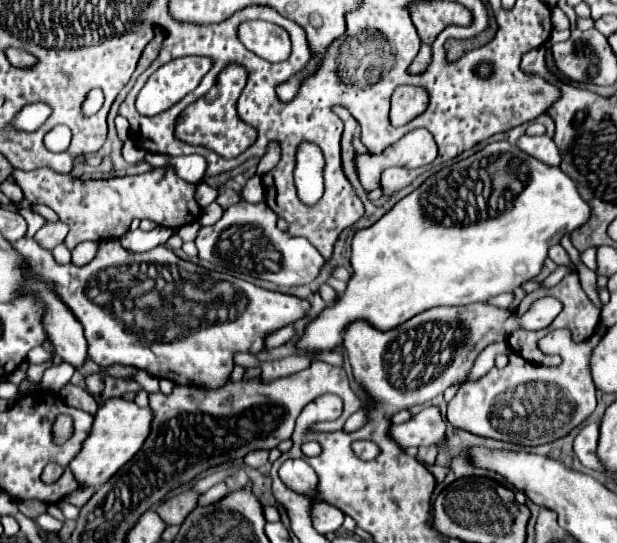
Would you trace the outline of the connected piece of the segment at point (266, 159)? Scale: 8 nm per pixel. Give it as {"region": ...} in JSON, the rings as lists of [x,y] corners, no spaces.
{"region":[[[271,144],[269,150],[267,150],[267,154],[261,158],[261,162],[259,162],[259,166],[257,166],[257,174],[263,176],[263,174],[269,172],[271,168],[275,168],[277,162],[279,162],[279,146],[277,146],[277,144]]]}

